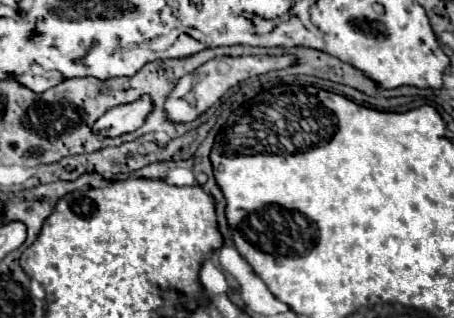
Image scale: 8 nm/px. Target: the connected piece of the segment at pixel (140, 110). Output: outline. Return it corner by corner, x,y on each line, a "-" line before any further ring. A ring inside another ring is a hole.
143,95
133,103
117,105
95,123
95,133
99,133
99,137
117,137
123,133
131,133
145,123
151,109
153,101
149,95

